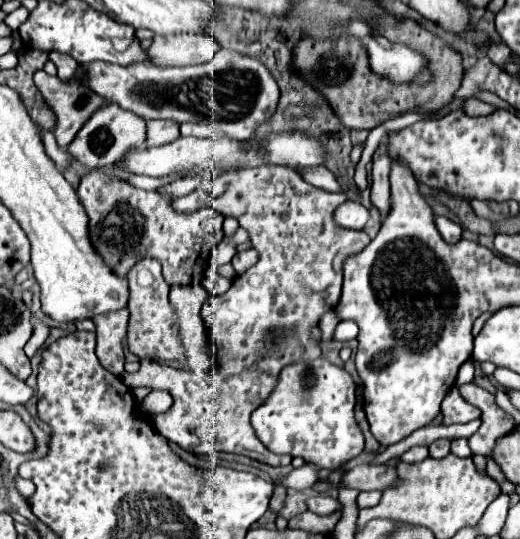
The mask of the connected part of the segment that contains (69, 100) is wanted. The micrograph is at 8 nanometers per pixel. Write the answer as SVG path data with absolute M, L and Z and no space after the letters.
M78 65L78 69L74 71L74 75L72 75L68 81L62 81L60 77L50 77L50 75L44 73L44 71L36 71L36 75L34 75L36 87L42 91L44 99L48 99L50 107L54 109L54 113L56 113L56 117L58 117L58 125L56 125L54 135L56 135L56 141L58 141L58 145L60 145L62 149L66 149L66 147L72 143L72 139L76 137L76 133L78 133L78 131L84 127L84 123L94 115L94 111L98 111L100 107L104 107L104 105L108 103L104 97L100 97L100 95L96 95L94 91L90 91L90 89L84 85L84 81L86 81L86 69L84 69L82 65Z

